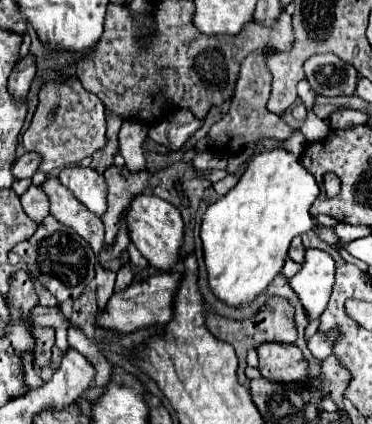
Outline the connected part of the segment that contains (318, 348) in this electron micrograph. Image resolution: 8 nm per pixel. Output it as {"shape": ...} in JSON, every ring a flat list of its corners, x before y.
{"shape":[[317,331,311,339,309,339,309,349,317,359,327,359,329,355,333,355,333,347,337,343,337,335,333,331]]}

